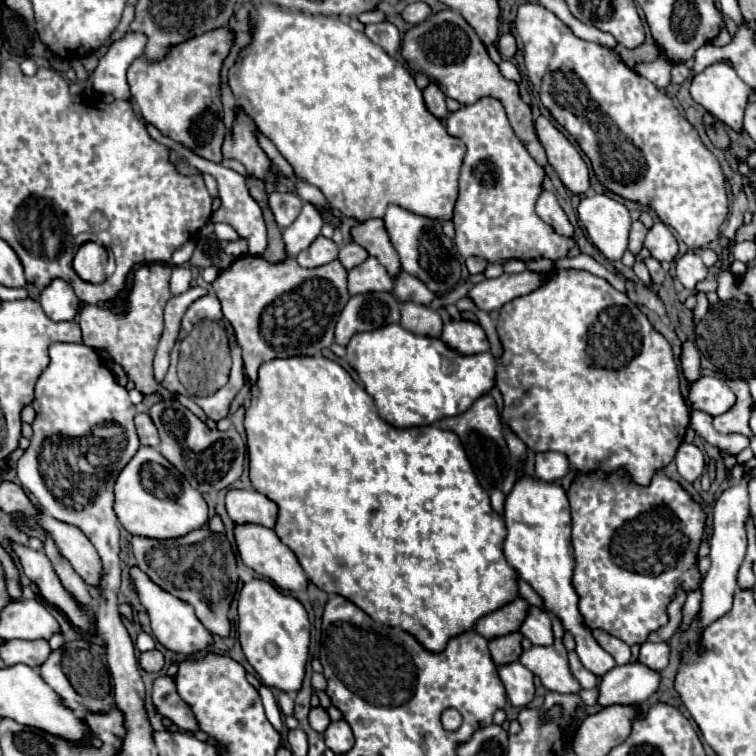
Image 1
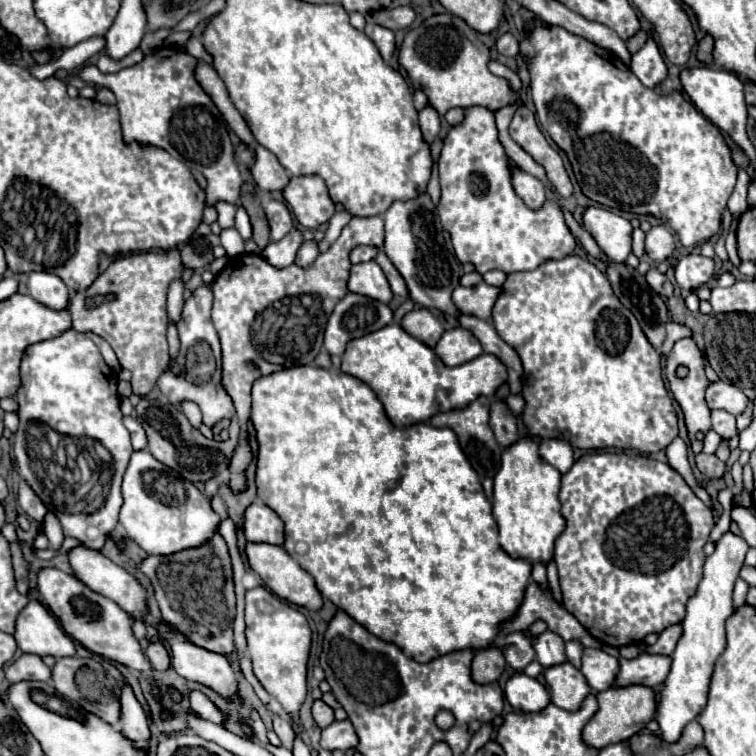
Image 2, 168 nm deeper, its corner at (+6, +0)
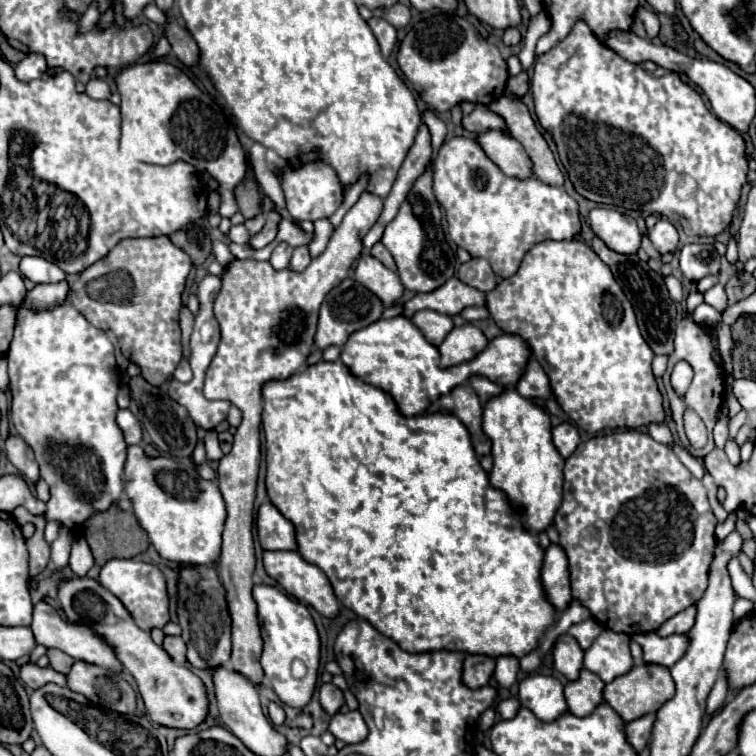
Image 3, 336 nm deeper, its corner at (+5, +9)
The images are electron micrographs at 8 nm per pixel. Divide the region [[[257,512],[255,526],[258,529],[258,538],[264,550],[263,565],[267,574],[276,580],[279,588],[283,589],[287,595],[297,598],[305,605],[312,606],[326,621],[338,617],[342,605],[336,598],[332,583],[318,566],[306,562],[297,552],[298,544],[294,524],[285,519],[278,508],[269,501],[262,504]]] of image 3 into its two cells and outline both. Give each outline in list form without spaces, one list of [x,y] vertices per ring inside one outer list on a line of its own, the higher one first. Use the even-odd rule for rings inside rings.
[[[272,502],[262,504],[257,512],[255,526],[264,551],[298,551],[294,524]]]
[[[264,551],[263,565],[267,574],[276,580],[279,588],[305,605],[312,606],[326,621],[338,617],[341,613],[342,605],[336,598],[332,583],[326,577],[326,574],[318,566],[306,562],[297,551]]]

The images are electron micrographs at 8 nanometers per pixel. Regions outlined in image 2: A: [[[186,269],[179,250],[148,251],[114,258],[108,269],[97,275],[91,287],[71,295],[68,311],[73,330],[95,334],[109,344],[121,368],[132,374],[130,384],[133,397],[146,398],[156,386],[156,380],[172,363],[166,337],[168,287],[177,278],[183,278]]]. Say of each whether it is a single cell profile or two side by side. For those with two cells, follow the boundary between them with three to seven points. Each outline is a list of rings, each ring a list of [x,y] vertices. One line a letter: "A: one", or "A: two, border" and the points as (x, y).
A: one

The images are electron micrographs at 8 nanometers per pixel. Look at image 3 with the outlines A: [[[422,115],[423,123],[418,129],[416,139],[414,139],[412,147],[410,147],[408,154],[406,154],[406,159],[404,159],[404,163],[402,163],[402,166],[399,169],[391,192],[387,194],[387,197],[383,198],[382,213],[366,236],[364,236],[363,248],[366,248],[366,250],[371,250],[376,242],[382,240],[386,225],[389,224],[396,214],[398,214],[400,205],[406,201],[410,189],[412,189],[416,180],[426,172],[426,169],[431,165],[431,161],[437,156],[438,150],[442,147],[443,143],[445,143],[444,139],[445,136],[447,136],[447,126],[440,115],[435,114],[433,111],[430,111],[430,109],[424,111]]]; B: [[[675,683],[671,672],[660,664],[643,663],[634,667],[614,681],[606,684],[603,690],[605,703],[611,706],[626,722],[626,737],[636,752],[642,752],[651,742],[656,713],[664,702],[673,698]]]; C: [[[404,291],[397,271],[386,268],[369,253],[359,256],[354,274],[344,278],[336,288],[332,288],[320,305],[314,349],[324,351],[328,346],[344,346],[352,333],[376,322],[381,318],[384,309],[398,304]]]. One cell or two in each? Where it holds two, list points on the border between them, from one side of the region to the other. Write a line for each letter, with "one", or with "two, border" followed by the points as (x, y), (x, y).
A: two, border (424, 123), (429, 132), (433, 157)
B: two, border (655, 713), (646, 713), (626, 722)
C: two, border (351, 276), (373, 293), (385, 308)

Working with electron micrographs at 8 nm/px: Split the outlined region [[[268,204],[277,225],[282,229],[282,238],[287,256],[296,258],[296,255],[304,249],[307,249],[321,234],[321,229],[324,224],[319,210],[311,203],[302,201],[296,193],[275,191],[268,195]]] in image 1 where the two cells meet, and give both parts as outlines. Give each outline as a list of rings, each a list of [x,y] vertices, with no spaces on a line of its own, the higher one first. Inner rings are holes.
[[[273,192],[268,195],[269,208],[280,229],[290,227],[290,224],[301,214],[304,204],[296,193]]]
[[[304,202],[301,214],[297,219],[282,230],[287,256],[296,258],[296,255],[307,249],[321,234],[323,227],[320,212],[311,203]]]

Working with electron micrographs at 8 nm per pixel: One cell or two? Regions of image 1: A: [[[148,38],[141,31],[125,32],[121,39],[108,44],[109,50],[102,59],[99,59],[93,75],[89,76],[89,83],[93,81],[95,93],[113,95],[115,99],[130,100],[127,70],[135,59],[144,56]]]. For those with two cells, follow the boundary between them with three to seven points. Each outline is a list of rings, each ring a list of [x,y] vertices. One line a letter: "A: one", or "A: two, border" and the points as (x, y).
A: one

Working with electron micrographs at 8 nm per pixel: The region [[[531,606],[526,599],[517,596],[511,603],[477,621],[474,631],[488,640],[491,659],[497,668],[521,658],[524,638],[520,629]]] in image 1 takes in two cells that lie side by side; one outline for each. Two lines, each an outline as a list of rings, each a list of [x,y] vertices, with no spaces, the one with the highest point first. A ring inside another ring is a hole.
[[[517,596],[514,601],[500,607],[497,611],[481,617],[474,627],[479,635],[487,640],[495,639],[509,633],[520,632],[525,621],[526,614],[531,608],[531,604],[521,596]]]
[[[513,632],[488,640],[491,659],[497,668],[502,667],[502,664],[516,663],[521,658],[523,653],[521,640],[523,639],[520,632]]]

